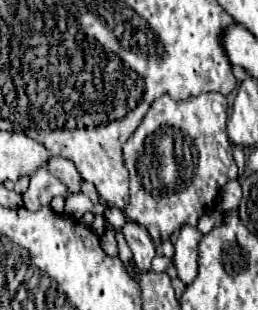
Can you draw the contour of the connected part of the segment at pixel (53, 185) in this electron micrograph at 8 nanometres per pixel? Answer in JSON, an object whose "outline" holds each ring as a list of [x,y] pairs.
{"outline":[[[40,166],[30,176],[28,192],[24,192],[24,206],[28,210],[38,210],[42,206],[48,206],[54,196],[68,198],[70,190],[66,184],[62,184],[58,178],[54,178],[46,166]]]}

